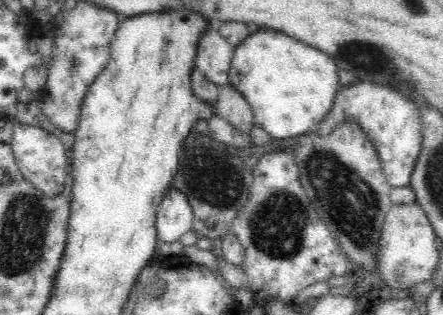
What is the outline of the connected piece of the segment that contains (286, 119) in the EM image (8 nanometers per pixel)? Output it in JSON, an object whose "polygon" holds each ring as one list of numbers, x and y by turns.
{"polygon":[[274,29,256,31,234,47,229,73,229,85,236,88,248,102,253,113,253,122,264,129,272,139,296,138,308,133,324,121,333,108,340,90,339,70,330,55,304,44,291,36]]}

